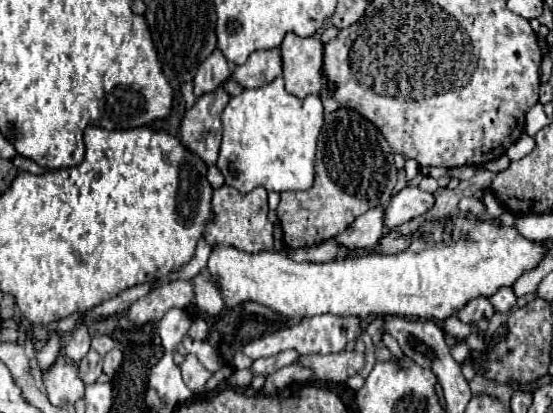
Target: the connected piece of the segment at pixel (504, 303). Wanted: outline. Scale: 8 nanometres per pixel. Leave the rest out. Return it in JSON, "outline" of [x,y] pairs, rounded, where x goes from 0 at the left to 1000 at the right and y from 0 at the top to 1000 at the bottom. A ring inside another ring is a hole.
{"outline":[[[904,697],[897,712],[886,717],[886,731],[897,755],[922,755],[933,741],[933,712],[926,697]]]}

